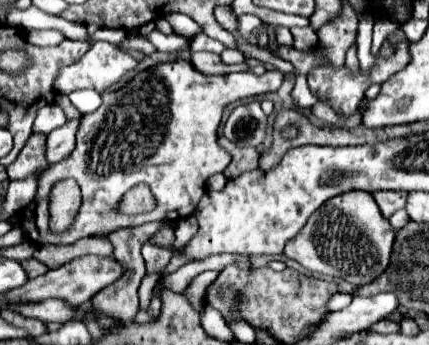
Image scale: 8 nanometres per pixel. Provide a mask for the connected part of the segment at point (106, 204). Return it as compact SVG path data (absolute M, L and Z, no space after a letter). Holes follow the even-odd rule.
M169 62L159 64L155 68L149 68L141 74L137 74L127 86L119 88L117 92L103 92L103 104L93 112L83 116L83 124L77 132L77 144L75 150L55 166L47 168L39 176L37 194L21 212L21 228L35 243L41 244L73 244L83 236L109 236L115 230L139 226L153 220L165 220L171 212L177 212L177 216L191 216L201 200L201 196L207 192L207 180L223 172L231 160L231 156L217 144L217 126L221 122L223 110L227 104L269 94L279 90L283 82L283 72L269 70L261 76L255 76L253 72L231 72L227 76L205 76L191 62ZM73 178L81 186L83 192L83 208L79 210L75 224L65 234L51 234L49 232L49 192L51 186L59 180ZM147 182L155 194L157 206L153 212L147 214L133 214L123 216L115 212L117 202L123 198L123 194L139 184Z

